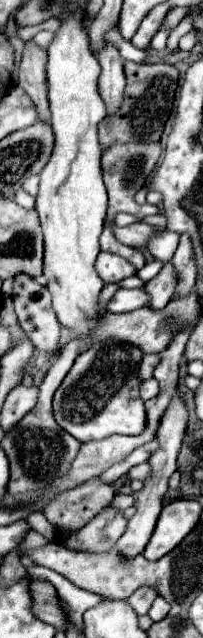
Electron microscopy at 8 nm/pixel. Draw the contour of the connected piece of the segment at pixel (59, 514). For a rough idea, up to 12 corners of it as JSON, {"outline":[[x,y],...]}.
{"outline":[[92,477],[56,495],[42,513],[56,529],[78,531],[112,499]]}

